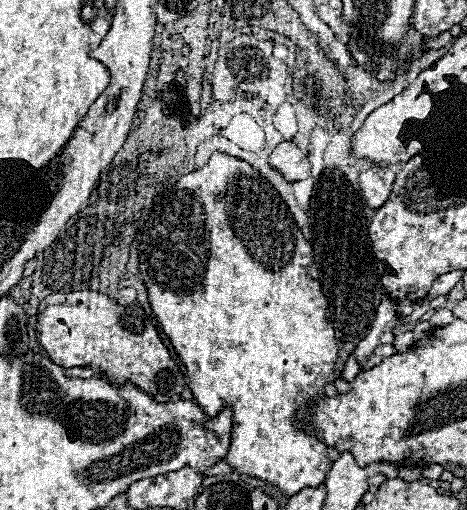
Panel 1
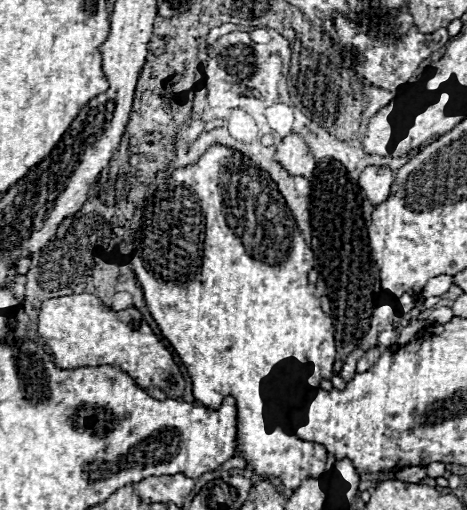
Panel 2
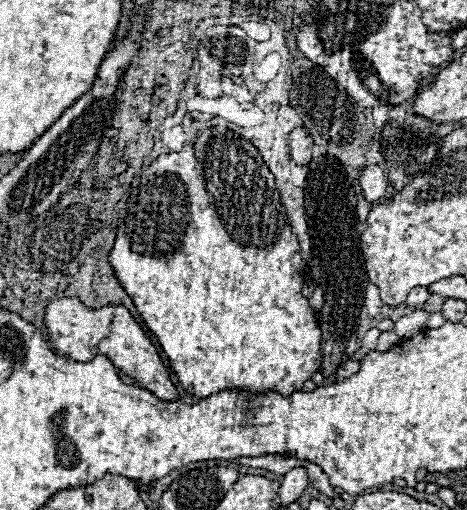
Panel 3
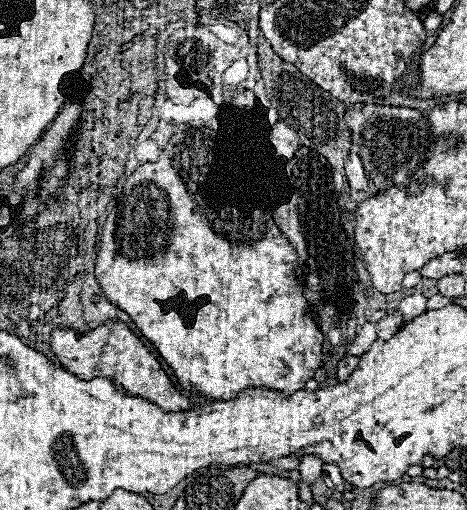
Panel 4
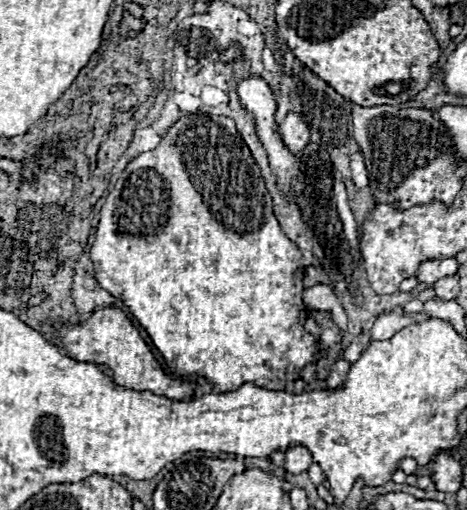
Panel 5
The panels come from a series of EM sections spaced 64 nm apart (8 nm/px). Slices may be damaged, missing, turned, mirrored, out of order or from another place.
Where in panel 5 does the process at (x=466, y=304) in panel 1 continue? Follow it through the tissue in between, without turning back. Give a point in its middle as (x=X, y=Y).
(x=448, y=290)

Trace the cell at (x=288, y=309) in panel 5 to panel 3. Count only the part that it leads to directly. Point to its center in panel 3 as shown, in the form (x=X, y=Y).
(x=227, y=300)

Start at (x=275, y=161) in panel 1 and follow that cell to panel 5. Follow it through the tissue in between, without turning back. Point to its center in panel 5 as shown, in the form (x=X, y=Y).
(x=294, y=131)

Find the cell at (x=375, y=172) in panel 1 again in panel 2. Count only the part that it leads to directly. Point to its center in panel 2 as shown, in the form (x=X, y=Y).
(x=377, y=181)

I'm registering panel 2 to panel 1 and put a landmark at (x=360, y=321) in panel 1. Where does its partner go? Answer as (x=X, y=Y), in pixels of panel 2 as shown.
(x=360, y=321)

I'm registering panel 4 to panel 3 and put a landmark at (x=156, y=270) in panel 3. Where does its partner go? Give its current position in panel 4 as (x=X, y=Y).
(x=150, y=282)

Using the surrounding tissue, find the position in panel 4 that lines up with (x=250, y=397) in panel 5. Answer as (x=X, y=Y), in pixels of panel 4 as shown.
(x=260, y=402)

